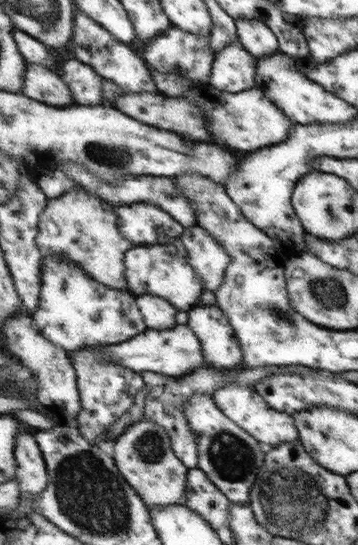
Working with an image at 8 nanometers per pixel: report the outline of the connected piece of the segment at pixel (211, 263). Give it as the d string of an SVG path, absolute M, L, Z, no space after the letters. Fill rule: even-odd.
M198 225L185 229L180 236L189 251L189 259L205 284L205 291L216 291L225 282L225 273L233 256L204 227Z

